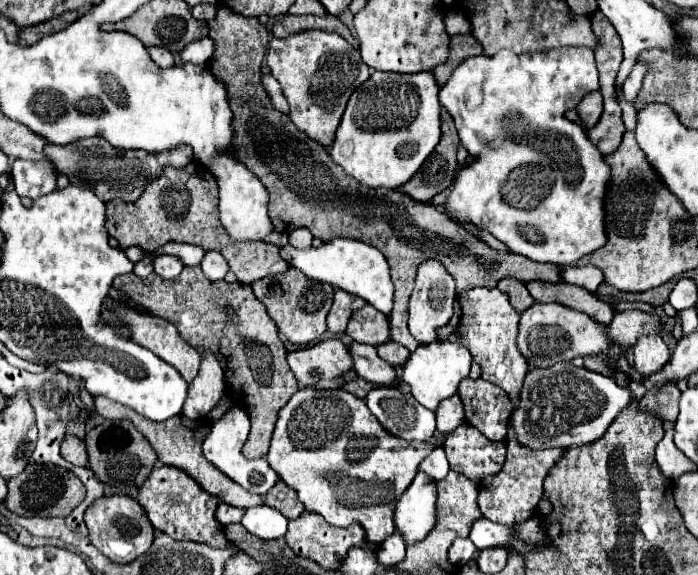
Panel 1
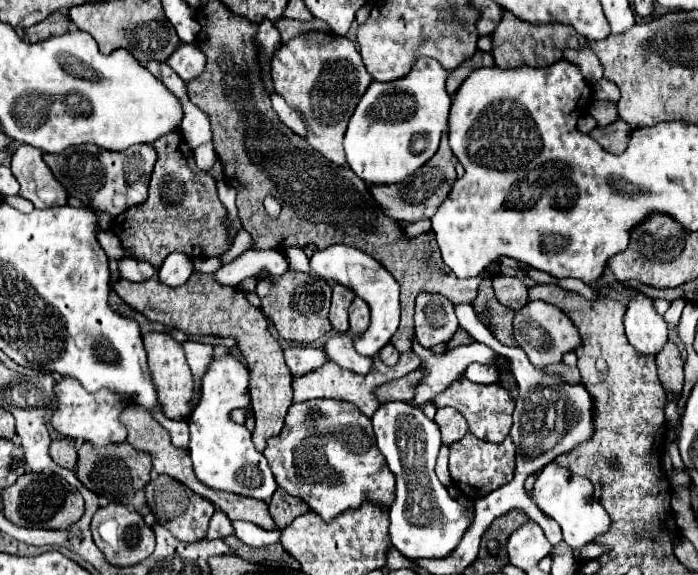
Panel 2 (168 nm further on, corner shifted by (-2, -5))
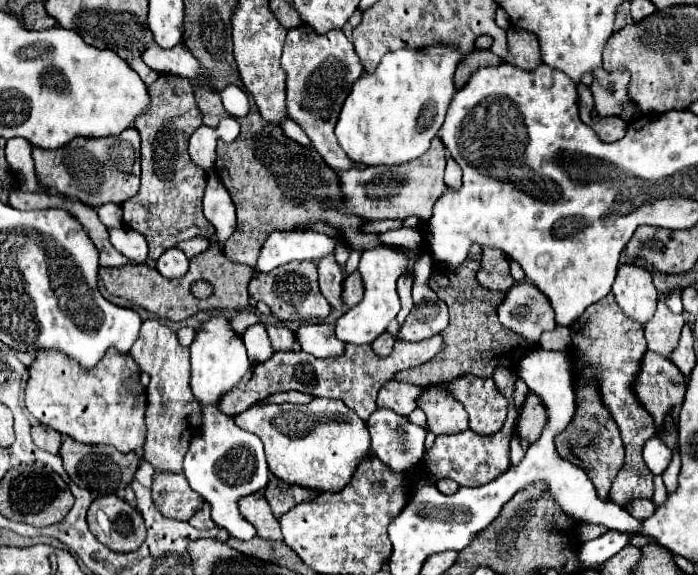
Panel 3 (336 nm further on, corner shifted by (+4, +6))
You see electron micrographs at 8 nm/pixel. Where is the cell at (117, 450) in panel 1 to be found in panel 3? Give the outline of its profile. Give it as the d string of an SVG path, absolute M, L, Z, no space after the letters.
M69 436L63 438L59 456L63 460L65 472L69 474L71 482L77 484L79 488L89 490L93 496L103 496L103 494L117 494L119 490L123 490L125 486L131 484L133 474L139 466L139 456L135 452L123 454L117 452L115 448L109 446L87 446L87 444L77 444L75 440L71 440Z

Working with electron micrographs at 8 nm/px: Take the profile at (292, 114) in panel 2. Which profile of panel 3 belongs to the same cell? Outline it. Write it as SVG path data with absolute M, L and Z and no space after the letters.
M287 118L285 122L283 122L283 134L285 136L289 136L293 142L297 142L297 144L303 144L305 148L311 148L311 142L309 142L309 138L307 138L307 134L303 132L303 128L297 124L297 122L293 122L291 118Z

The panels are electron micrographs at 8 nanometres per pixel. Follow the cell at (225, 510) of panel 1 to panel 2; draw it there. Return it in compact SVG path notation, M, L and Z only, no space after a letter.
M215 511L213 517L211 517L211 521L209 521L207 539L223 539L223 537L227 537L231 533L233 533L231 519L223 511Z

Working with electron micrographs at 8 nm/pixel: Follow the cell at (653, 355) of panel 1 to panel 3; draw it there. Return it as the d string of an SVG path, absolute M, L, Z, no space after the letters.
M621 264L613 282L613 296L621 310L639 324L647 324L653 318L657 290L649 270L637 264Z

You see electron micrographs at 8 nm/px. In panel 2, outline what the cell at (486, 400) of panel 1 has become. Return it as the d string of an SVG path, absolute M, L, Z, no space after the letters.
M467 377L457 379L447 391L437 395L435 405L437 407L453 407L459 413L463 413L463 417L469 423L469 431L475 437L491 441L491 443L501 443L509 435L511 415L513 415L513 409L515 409L515 403L513 403L513 399L511 399L511 395L505 387L499 387L497 383L491 383L491 385L471 383Z

